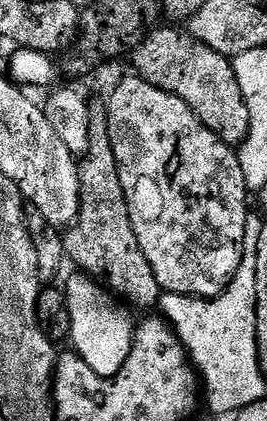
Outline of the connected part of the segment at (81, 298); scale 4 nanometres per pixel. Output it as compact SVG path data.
M75 275L65 284L67 302L69 303L69 319L71 320L71 335L69 338L74 352L97 375L102 377L116 377L125 367L125 359L135 342L136 322L131 322L132 310L126 304L120 303L94 277Z

